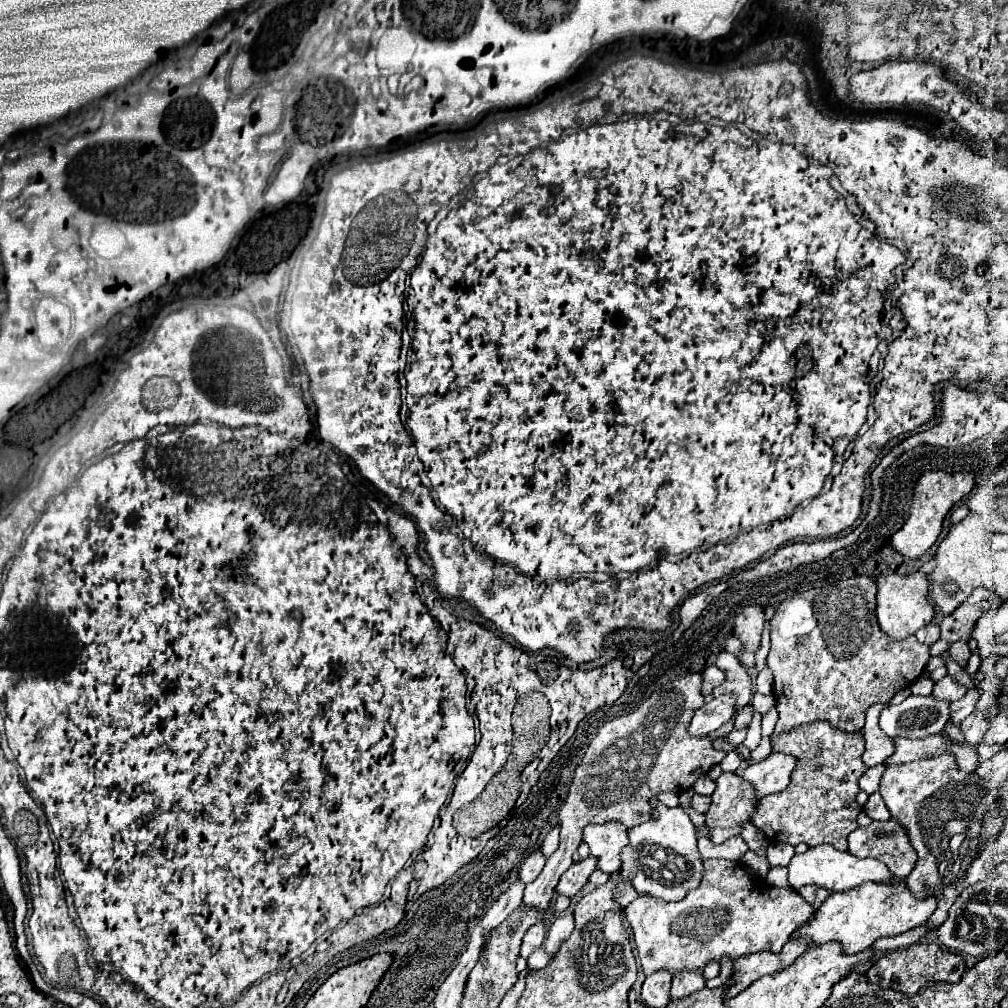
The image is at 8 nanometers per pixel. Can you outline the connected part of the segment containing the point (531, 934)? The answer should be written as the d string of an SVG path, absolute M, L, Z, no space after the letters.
M540 921L540 923L532 925L532 927L526 931L526 935L524 935L524 939L522 939L520 957L524 957L524 959L526 959L532 951L540 949L540 947L542 947L542 943L544 943L544 939L546 939L546 927L544 927L544 923Z

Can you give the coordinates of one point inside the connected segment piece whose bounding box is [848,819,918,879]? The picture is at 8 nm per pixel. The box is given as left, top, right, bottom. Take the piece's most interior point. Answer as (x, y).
(886, 840)

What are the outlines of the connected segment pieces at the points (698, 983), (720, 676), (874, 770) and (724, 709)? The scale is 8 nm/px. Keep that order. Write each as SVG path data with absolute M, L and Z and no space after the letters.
M684 969L684 971L674 971L674 977L672 977L672 989L670 989L670 997L686 997L694 991L700 991L706 987L706 981L702 977L702 973L698 971L690 971L690 969Z
M716 665L706 667L706 669L704 669L704 685L702 685L702 695L708 695L708 693L712 693L712 689L714 689L714 687L722 685L722 683L724 683L724 677L726 677L726 673L724 673L722 669L718 669Z
M884 763L870 767L870 769L860 777L860 789L866 791L868 795L874 793L874 791L878 791L878 787L880 787L880 779L882 779L884 771L886 771L886 765L884 765Z
M722 695L704 703L694 711L694 717L688 725L688 733L692 737L706 737L708 733L722 727L734 713L734 697Z

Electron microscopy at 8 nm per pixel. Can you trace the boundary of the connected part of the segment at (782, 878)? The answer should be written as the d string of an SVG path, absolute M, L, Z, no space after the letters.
M782 865L770 867L770 873L768 873L766 881L772 881L772 883L778 885L778 887L790 887L790 885L788 885L788 871L786 871L786 867L782 867Z

